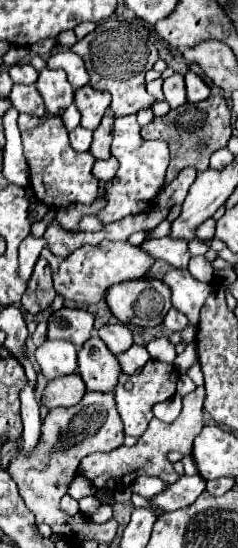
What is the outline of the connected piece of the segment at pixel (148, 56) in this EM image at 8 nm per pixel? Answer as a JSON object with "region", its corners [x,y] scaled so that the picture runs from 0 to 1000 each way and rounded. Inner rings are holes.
{"region":[[[471,31],[454,38],[412,42],[412,49],[387,60],[370,60],[353,71],[336,71],[311,86],[294,86],[294,93],[353,108],[361,130],[378,137],[378,155],[395,162],[454,166],[471,173],[462,199],[479,214],[555,210],[655,188],[655,181],[613,166],[613,148],[605,148],[613,130],[639,126],[639,119],[664,111],[664,89],[630,75],[613,49]]]}

